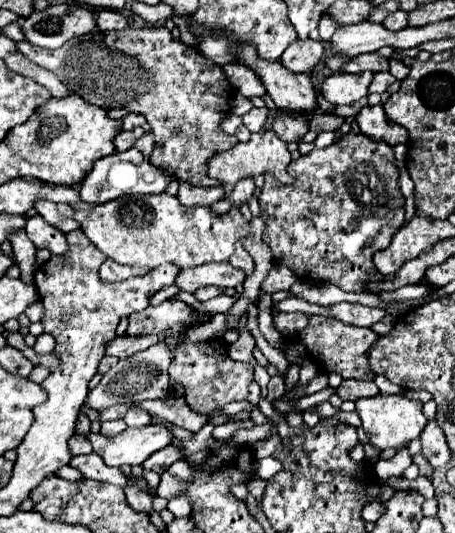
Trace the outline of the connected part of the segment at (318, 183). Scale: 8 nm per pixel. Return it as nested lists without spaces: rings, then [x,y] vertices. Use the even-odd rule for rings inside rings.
[[[350,130],[348,134],[344,134],[344,136],[342,136],[338,142],[334,142],[332,146],[328,146],[328,148],[324,148],[324,150],[314,148],[308,156],[300,156],[298,160],[292,160],[290,166],[288,166],[288,172],[292,172],[292,176],[296,178],[294,184],[282,184],[282,182],[278,182],[274,176],[266,174],[266,176],[264,176],[266,182],[264,182],[264,188],[262,188],[262,194],[260,194],[260,212],[262,212],[260,216],[262,216],[264,224],[266,224],[266,228],[264,228],[264,242],[270,246],[272,256],[274,256],[274,262],[290,268],[290,270],[292,270],[294,274],[298,274],[302,280],[336,284],[336,286],[340,286],[340,288],[346,290],[346,292],[362,292],[368,282],[382,280],[382,276],[378,274],[376,266],[372,264],[372,256],[374,256],[374,252],[384,250],[384,248],[390,244],[392,236],[398,232],[398,228],[400,228],[402,222],[404,222],[404,196],[402,196],[402,192],[400,192],[400,186],[398,186],[398,176],[400,176],[400,172],[398,172],[398,168],[394,166],[394,150],[392,150],[392,146],[382,144],[382,142],[372,142],[372,140],[368,140],[362,132],[356,134],[356,132]]]

